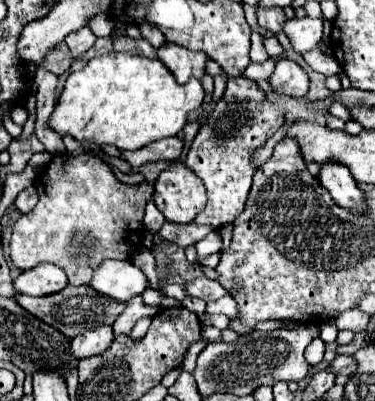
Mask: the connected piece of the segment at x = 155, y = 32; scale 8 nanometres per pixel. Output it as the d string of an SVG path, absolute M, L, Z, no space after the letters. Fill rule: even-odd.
M139 26L139 30L141 30L141 34L143 34L143 38L153 46L153 48L161 48L161 46L165 46L167 44L167 40L165 40L165 36L163 36L163 32L157 28L157 26Z

